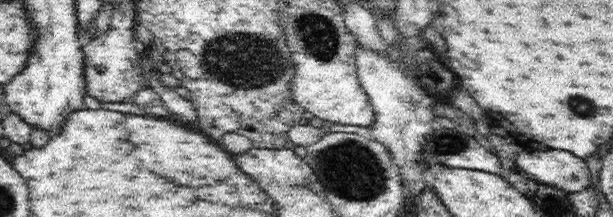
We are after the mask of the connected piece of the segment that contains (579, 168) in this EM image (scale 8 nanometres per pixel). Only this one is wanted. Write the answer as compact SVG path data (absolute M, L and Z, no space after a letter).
M524 149L516 156L519 172L566 192L580 192L590 187L590 172L584 160L560 149L545 151Z

